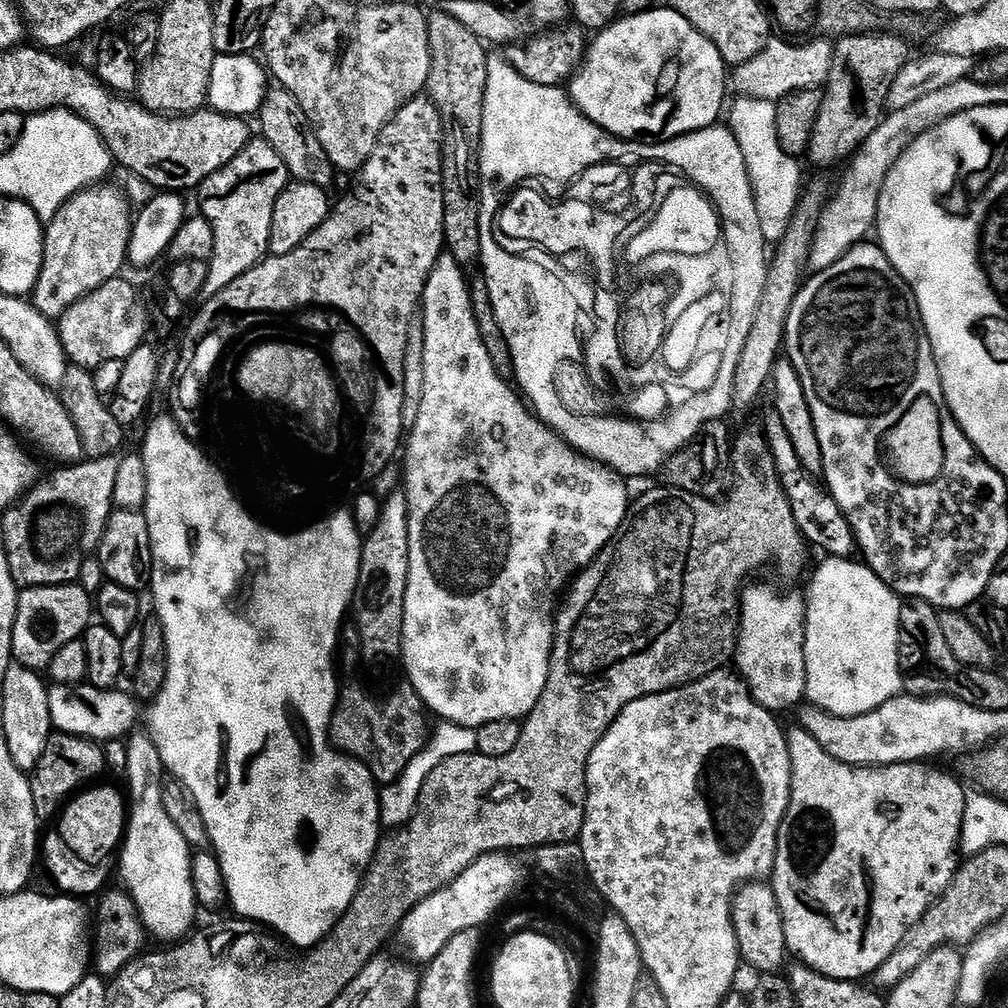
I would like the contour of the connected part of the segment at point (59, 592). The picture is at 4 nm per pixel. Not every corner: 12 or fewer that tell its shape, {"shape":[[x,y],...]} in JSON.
{"shape":[[83,583],[23,589],[12,654],[47,669],[94,620]]}

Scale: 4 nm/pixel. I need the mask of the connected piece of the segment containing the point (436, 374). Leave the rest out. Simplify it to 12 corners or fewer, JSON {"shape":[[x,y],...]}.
{"shape":[[426,282],[402,661],[433,717],[523,721],[628,488]]}

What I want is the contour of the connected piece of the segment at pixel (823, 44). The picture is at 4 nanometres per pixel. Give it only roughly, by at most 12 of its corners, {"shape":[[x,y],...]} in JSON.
{"shape":[[767,39],[734,68],[740,96],[779,100],[827,83],[831,41]]}

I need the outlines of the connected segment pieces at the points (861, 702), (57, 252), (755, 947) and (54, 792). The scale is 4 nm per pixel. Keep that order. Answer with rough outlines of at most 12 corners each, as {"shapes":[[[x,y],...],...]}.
{"shapes":[[[828,556],[806,600],[806,696],[835,716],[905,691],[902,600]],[[85,188],[47,221],[31,303],[59,318],[126,268],[133,209]],[[768,882],[732,898],[740,959],[760,974],[789,959],[784,919]],[[50,736],[30,776],[34,810],[55,817],[103,774],[97,741]]]}

